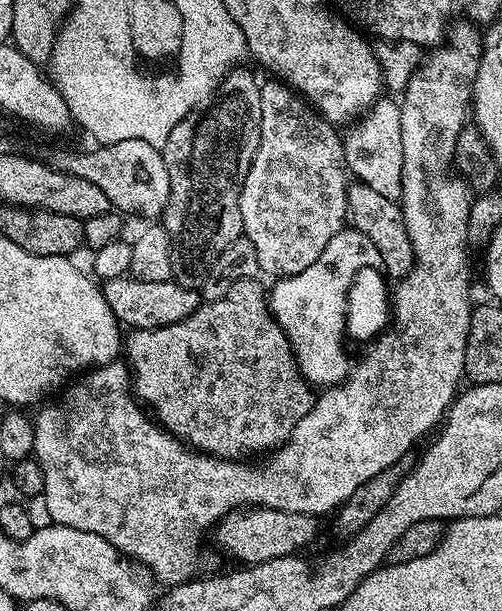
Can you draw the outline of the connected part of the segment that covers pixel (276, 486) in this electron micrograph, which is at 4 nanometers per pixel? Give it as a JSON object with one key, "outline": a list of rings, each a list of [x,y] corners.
{"outline":[[[453,24],[447,30],[446,40],[435,46],[425,56],[420,66],[414,71],[414,75],[410,75],[410,83],[406,83],[406,87],[402,90],[404,101],[401,100],[399,102],[400,118],[402,119],[402,191],[400,192],[399,204],[404,211],[406,231],[410,235],[410,243],[414,247],[416,264],[412,266],[412,270],[406,276],[399,278],[397,285],[400,286],[396,289],[396,295],[394,291],[394,296],[390,301],[390,324],[367,346],[367,349],[369,348],[368,354],[360,362],[357,363],[356,361],[351,366],[351,372],[343,381],[325,388],[321,392],[324,394],[321,397],[319,394],[313,400],[312,410],[302,419],[298,419],[298,427],[294,427],[290,439],[267,458],[269,461],[265,465],[248,465],[252,463],[244,459],[211,457],[210,454],[201,453],[185,445],[177,437],[173,437],[163,425],[157,423],[145,412],[141,402],[134,396],[130,370],[123,360],[110,361],[106,365],[93,368],[91,371],[77,376],[59,396],[52,399],[57,399],[57,401],[49,400],[43,406],[45,409],[34,417],[34,457],[35,460],[39,461],[44,472],[44,492],[42,496],[46,499],[46,507],[50,507],[50,515],[55,524],[65,525],[66,527],[78,527],[78,531],[90,531],[94,535],[102,535],[102,539],[109,541],[117,551],[147,569],[157,582],[165,581],[165,586],[168,587],[180,585],[184,581],[193,580],[198,573],[196,564],[200,561],[200,553],[196,550],[192,537],[198,536],[203,529],[211,530],[216,522],[221,521],[227,513],[233,513],[236,509],[245,507],[259,507],[262,509],[277,509],[287,513],[321,515],[320,513],[329,512],[328,514],[331,514],[340,508],[340,504],[343,501],[350,499],[350,495],[354,495],[354,491],[358,491],[358,487],[362,487],[362,483],[366,483],[366,479],[374,479],[374,475],[378,475],[378,471],[386,471],[386,467],[396,465],[398,462],[405,460],[409,456],[407,453],[411,451],[412,444],[419,437],[425,436],[424,438],[427,438],[443,422],[452,402],[458,396],[456,384],[462,381],[464,377],[464,356],[466,355],[468,328],[470,327],[473,311],[473,306],[471,304],[468,305],[468,254],[470,254],[470,248],[467,243],[467,219],[470,218],[474,193],[459,172],[454,171],[454,162],[458,157],[456,144],[460,136],[465,132],[464,120],[467,122],[470,117],[472,80],[478,75],[480,54],[482,52],[481,32],[476,31],[477,26],[475,24],[467,24]]]}

